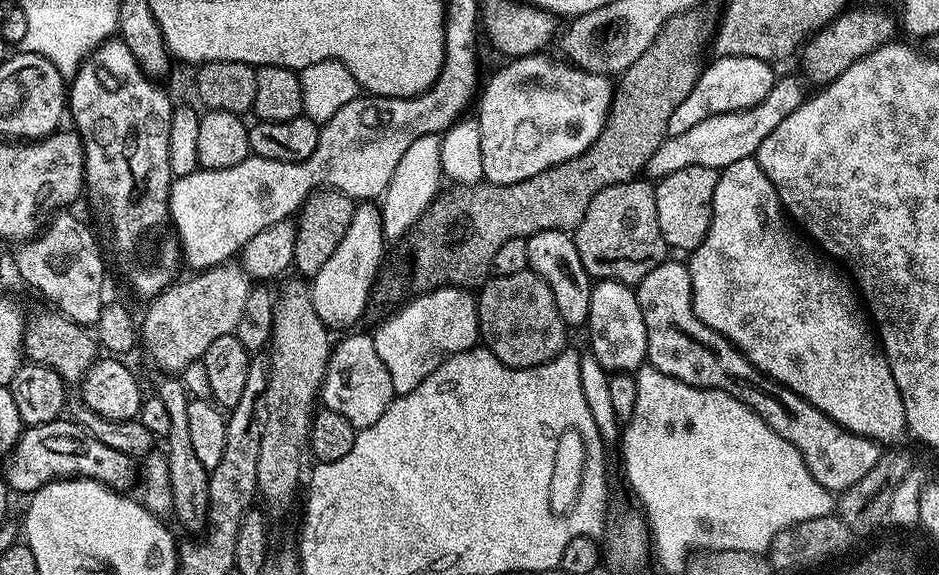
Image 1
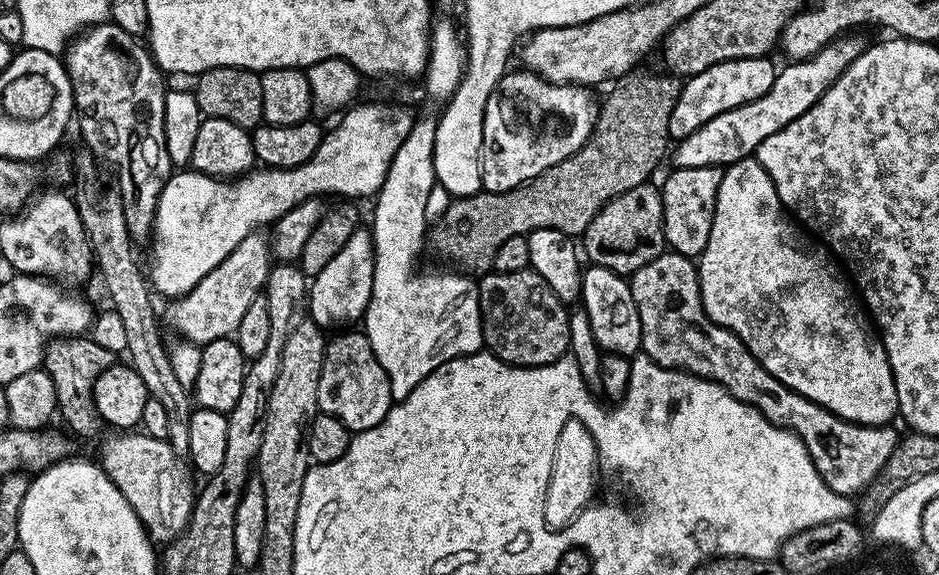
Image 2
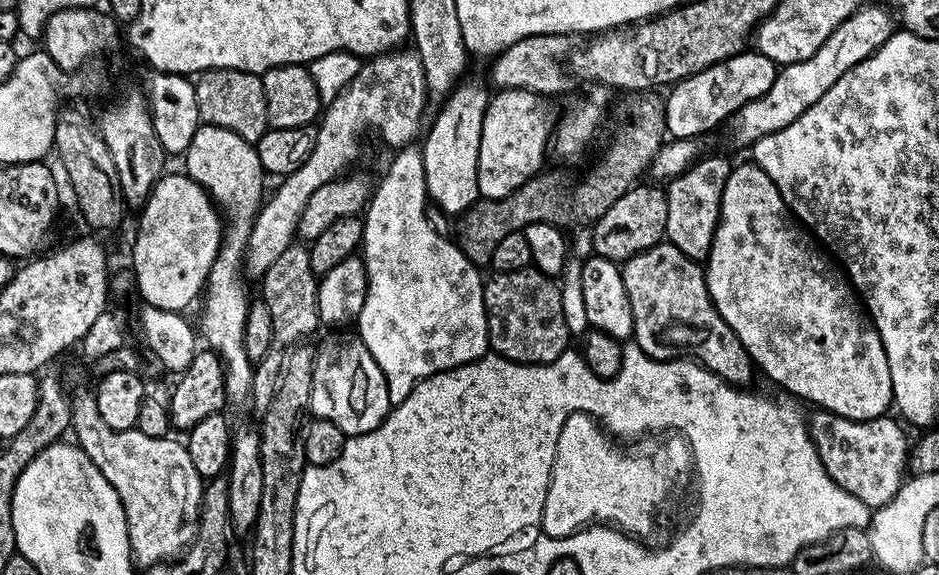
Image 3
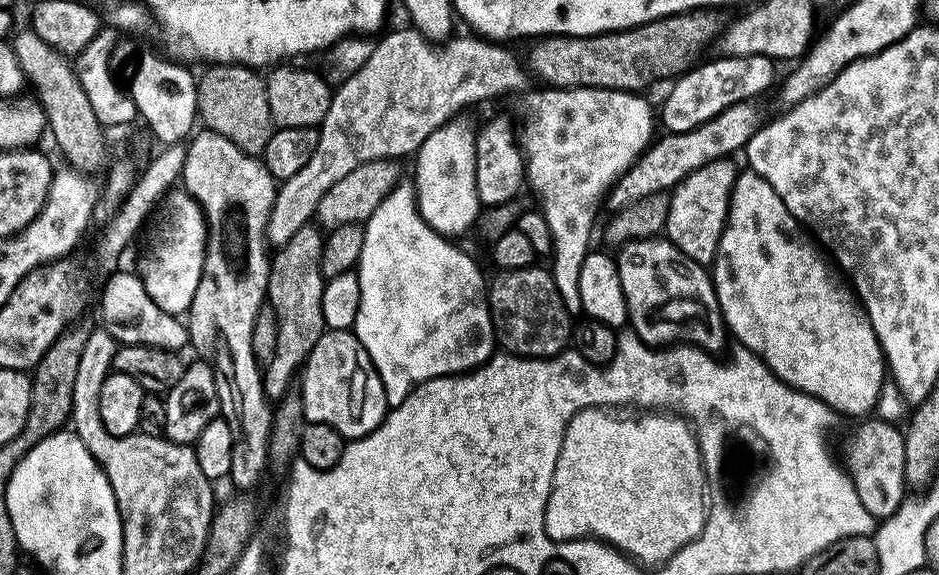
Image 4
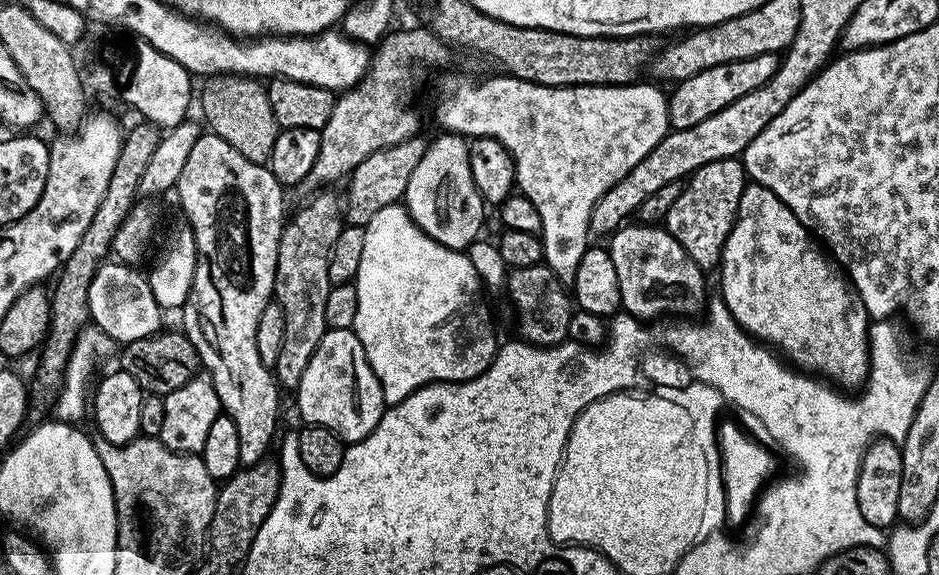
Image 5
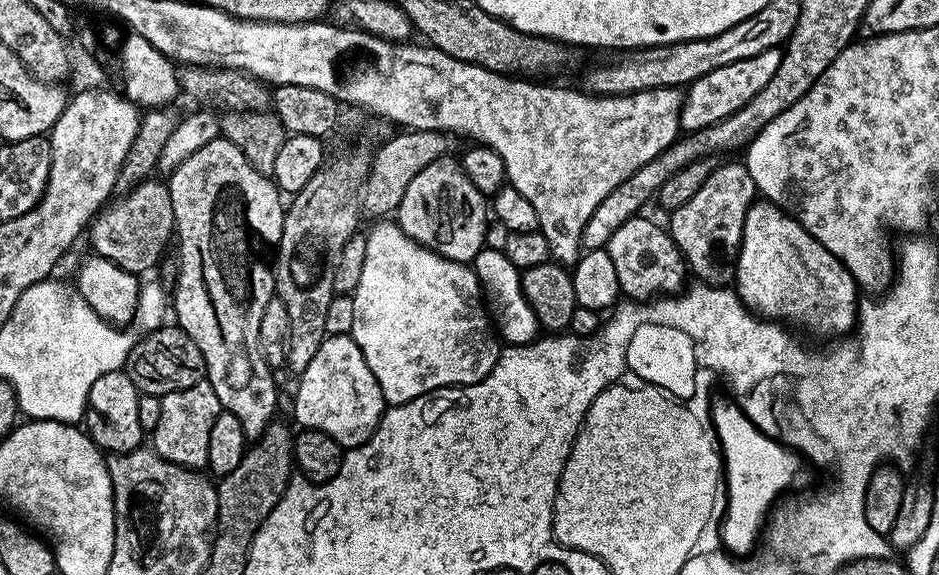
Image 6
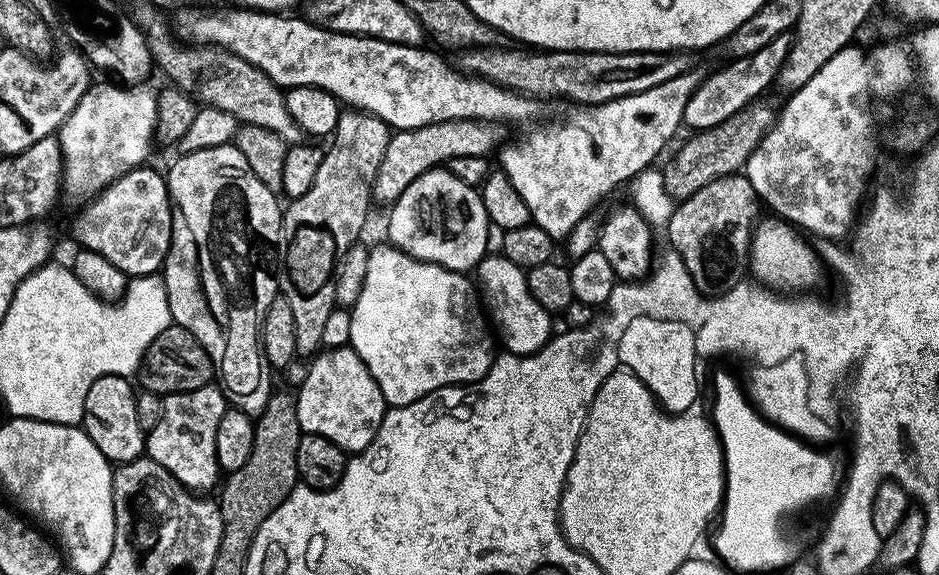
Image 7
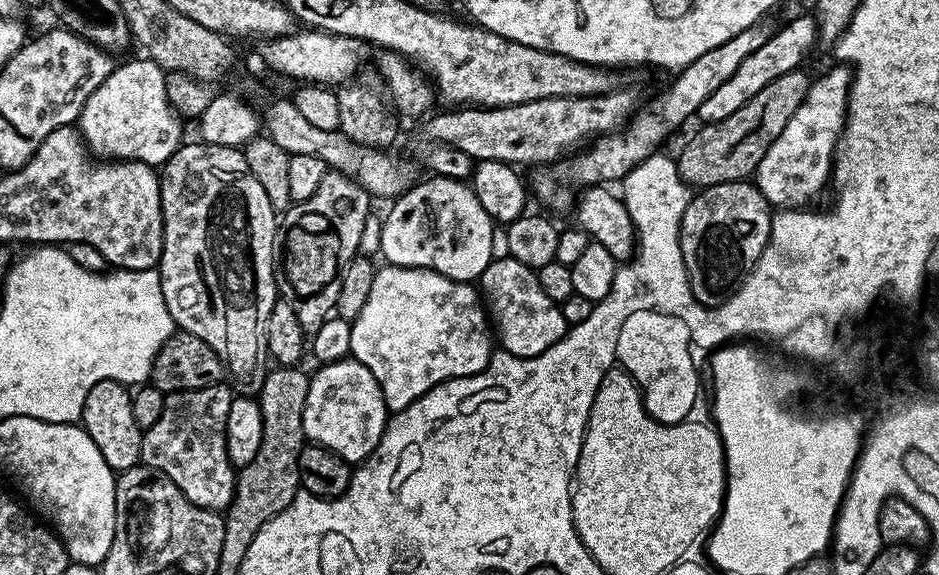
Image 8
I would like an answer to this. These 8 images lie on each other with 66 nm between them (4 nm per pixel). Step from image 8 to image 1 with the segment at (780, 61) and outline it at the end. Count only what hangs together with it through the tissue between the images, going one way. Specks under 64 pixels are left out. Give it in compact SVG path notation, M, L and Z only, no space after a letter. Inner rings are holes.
M720 56L712 65L701 71L698 82L690 94L686 94L686 102L681 102L678 110L670 117L669 136L683 134L698 122L716 116L719 112L742 112L753 108L776 84L777 73L772 73L773 65L767 60L746 58L745 56Z

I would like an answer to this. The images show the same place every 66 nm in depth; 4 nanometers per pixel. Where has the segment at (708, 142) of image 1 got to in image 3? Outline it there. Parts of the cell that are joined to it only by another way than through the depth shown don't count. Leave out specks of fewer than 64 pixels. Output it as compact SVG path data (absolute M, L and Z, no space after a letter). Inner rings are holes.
M871 4L858 9L850 18L846 18L846 22L842 22L842 26L838 26L830 34L830 38L822 42L822 46L818 46L818 54L810 54L806 62L783 65L777 71L774 82L770 90L766 90L766 94L746 102L746 106L739 108L730 117L734 147L747 149L762 138L766 138L766 134L774 134L790 126L794 118L802 118L802 114L806 114L806 110L810 110L810 106L814 106L814 102L818 102L818 98L822 98L822 94L826 94L826 90L830 90L830 86L834 86L834 82L838 82L842 74L858 66L858 62L862 62L867 56L875 54L892 37L893 13L887 7L884 9Z

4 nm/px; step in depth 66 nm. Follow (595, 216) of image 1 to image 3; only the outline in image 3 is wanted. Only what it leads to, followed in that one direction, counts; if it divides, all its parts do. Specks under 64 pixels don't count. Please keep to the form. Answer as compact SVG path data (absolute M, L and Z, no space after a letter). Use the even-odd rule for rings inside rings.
M641 182L626 194L622 194L622 198L618 198L618 202L614 202L614 206L610 206L610 210L606 210L606 214L602 214L602 218L598 218L595 224L591 225L591 251L595 255L607 260L623 262L629 260L634 254L642 254L650 250L655 244L665 239L668 193L663 187L647 183Z

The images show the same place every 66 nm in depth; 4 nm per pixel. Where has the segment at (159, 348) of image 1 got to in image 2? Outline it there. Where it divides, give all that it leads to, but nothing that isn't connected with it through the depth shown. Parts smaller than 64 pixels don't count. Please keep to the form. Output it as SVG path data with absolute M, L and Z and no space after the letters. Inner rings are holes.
M253 234L248 236L222 263L214 266L198 286L194 286L182 296L171 301L168 308L168 324L177 332L177 337L203 346L231 337L235 333L238 322L242 322L242 314L246 314L250 302L261 295L268 282L268 273L274 267L274 257L267 235Z

